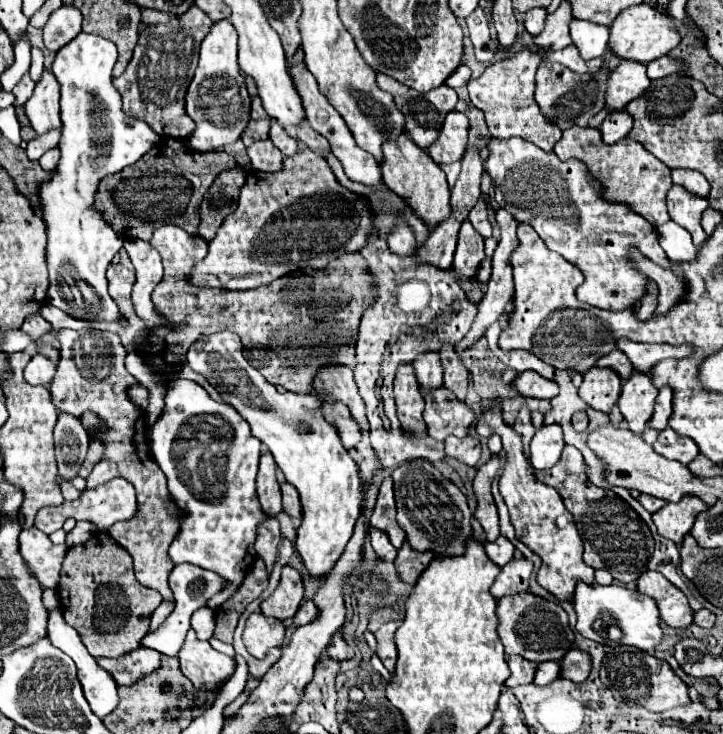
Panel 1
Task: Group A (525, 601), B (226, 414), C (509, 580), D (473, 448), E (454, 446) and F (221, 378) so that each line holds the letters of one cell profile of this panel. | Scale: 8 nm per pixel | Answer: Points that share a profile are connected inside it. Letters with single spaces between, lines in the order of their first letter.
A
B
C
D E
F

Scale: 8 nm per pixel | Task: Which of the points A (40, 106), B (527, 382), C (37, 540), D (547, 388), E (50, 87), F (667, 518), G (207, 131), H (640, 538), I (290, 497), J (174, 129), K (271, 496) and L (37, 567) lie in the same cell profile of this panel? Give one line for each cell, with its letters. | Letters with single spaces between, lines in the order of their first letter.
A E
B D
C L
F
G
H
I
J
K

